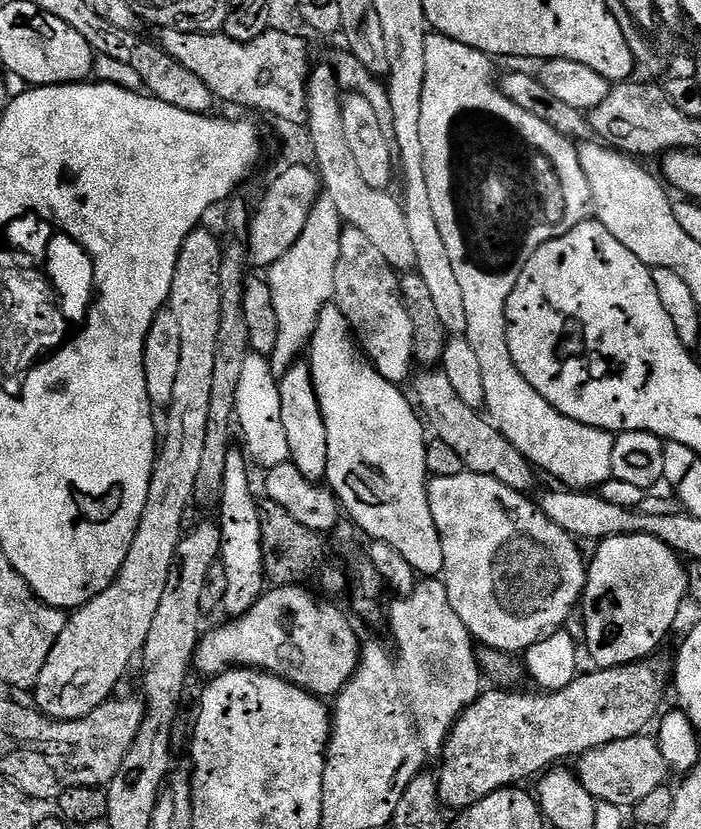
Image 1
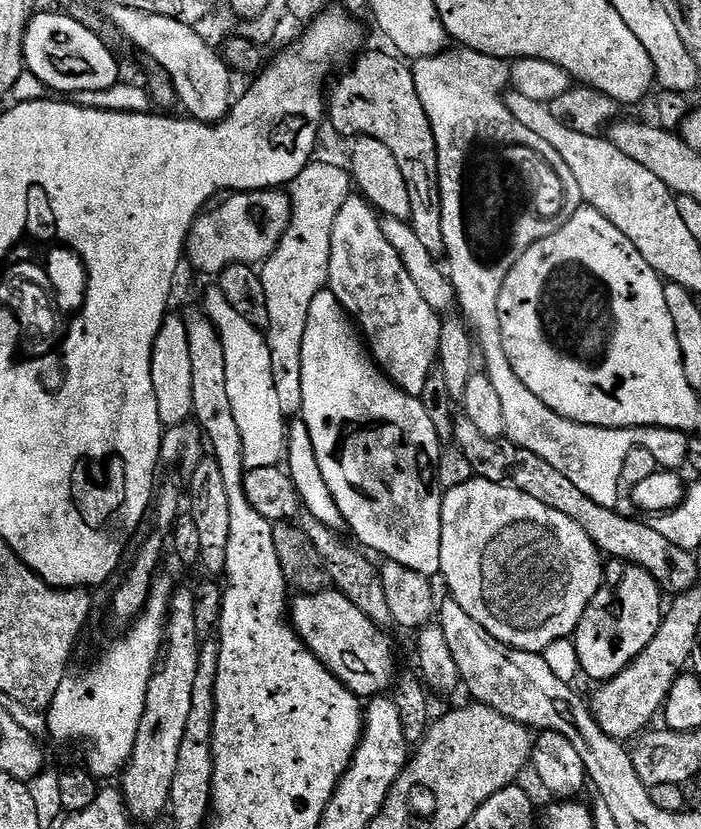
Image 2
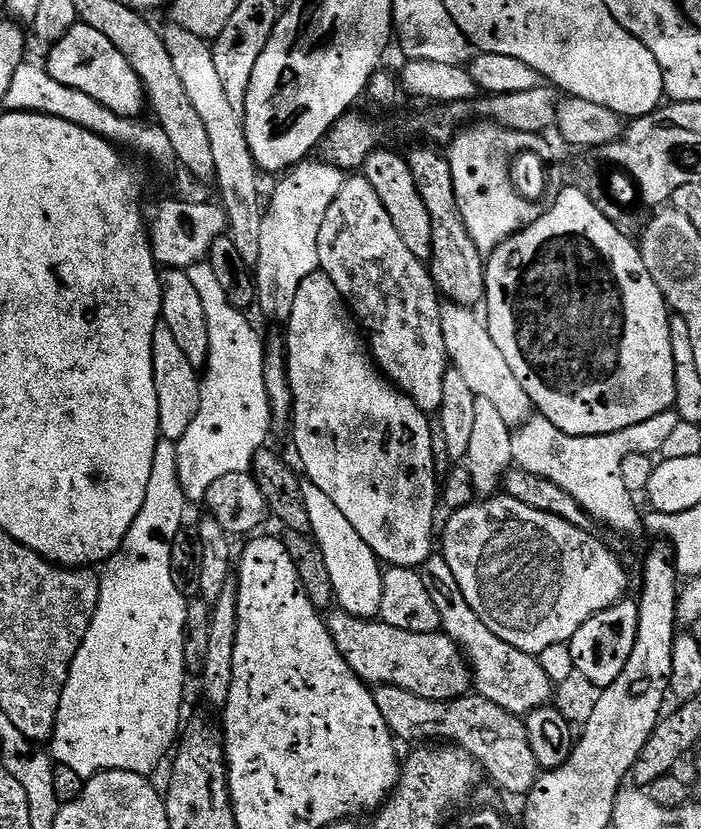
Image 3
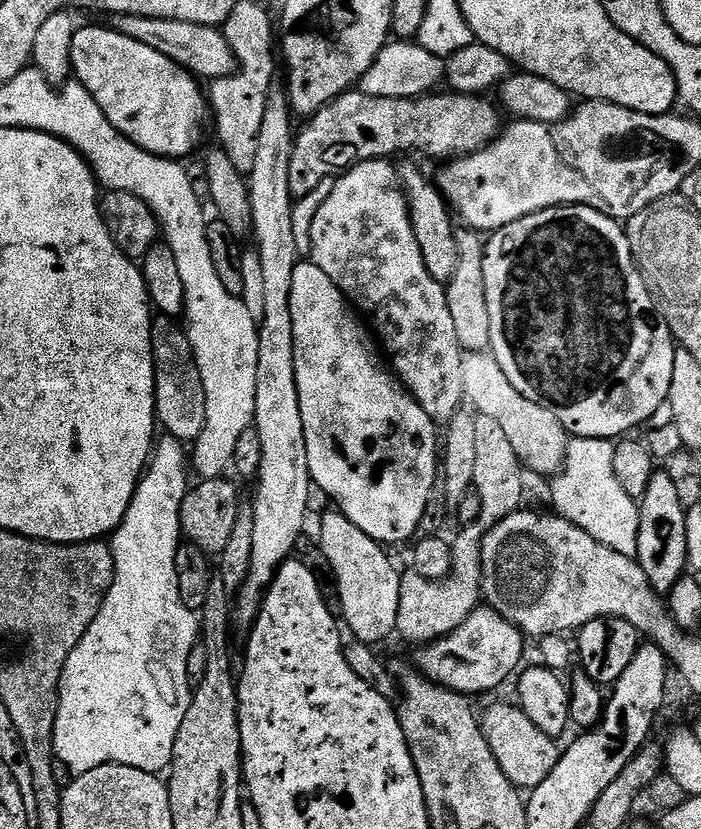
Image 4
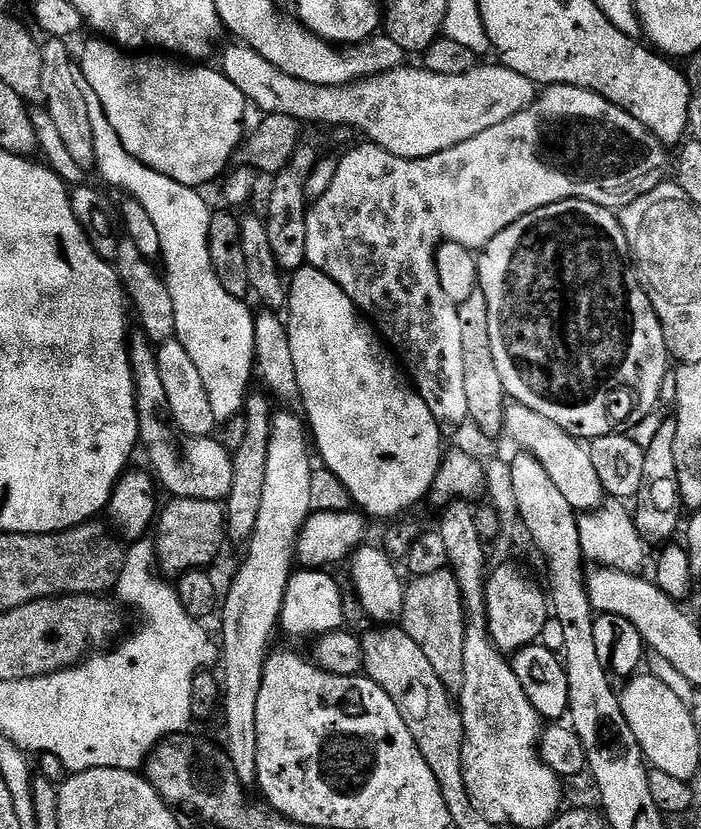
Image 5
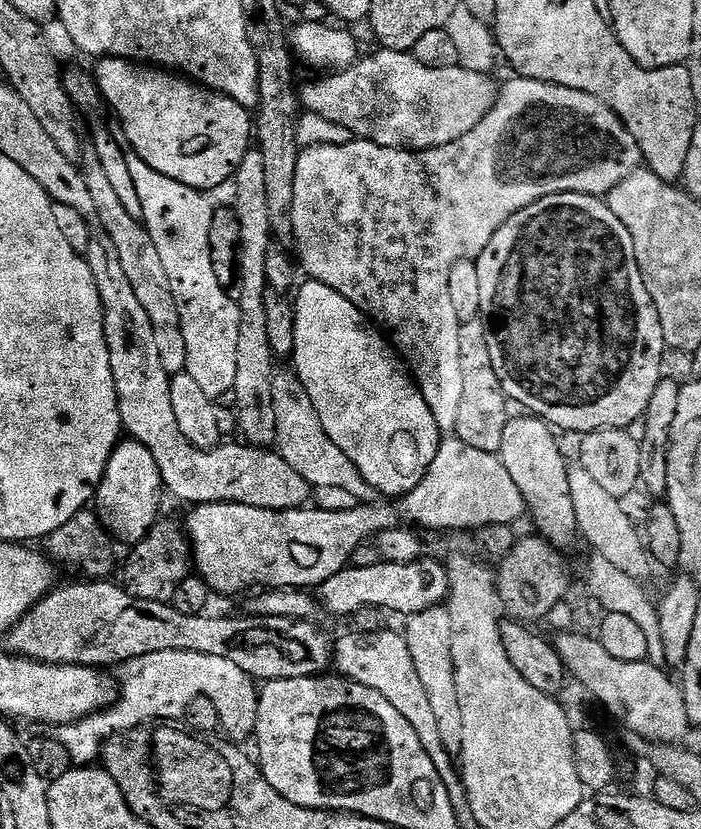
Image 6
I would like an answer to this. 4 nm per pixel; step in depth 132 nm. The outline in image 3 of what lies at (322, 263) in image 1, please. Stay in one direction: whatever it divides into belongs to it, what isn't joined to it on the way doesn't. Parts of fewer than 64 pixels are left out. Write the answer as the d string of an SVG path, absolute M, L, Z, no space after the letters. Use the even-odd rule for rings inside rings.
M309 158L301 164L297 164L284 177L281 177L274 196L269 201L261 231L261 253L259 262L254 268L256 281L257 303L263 312L280 322L287 321L291 315L294 304L294 296L298 287L310 274L319 271L320 259L318 258L318 237L322 228L326 212L331 202L338 196L338 192L344 185L346 174L333 164L328 164L318 158Z

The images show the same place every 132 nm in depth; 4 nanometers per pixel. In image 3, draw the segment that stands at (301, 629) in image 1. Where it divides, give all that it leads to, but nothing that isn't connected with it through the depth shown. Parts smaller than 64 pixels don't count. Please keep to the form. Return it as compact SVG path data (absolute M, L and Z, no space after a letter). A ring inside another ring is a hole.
M333 611L327 617L326 623L330 634L334 638L334 646L342 654L342 658L354 670L354 674L369 686L393 684L402 686L402 690L410 690L410 694L418 694L422 698L431 700L457 700L459 696L469 695L473 687L472 669L459 644L445 636L443 631L414 634L410 630L398 630L394 626L385 624L383 620L363 620L358 616L351 616L348 612Z

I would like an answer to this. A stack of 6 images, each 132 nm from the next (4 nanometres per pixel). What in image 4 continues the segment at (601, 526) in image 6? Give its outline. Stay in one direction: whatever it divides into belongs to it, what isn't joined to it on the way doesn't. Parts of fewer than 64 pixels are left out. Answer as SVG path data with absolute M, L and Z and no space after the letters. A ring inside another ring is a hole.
M481 350L465 355L462 359L462 382L467 403L473 404L475 411L486 418L494 418L502 426L502 434L514 446L514 454L529 473L537 472L540 476L555 477L564 467L570 439L564 431L562 422L550 414L538 402L530 402L510 386L510 378L502 374L502 366L487 351Z

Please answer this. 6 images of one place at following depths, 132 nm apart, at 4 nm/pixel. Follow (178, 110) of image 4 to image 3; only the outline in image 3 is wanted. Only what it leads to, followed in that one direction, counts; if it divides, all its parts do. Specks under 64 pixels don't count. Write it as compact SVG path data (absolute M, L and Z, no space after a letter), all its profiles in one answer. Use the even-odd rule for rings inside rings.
M77 22L72 29L47 49L48 72L62 86L70 86L74 90L82 90L82 94L90 94L94 102L102 102L106 110L114 110L114 114L122 114L133 118L143 117L146 112L146 95L144 86L134 66L126 62L122 50L106 38L106 34L98 34L88 24Z

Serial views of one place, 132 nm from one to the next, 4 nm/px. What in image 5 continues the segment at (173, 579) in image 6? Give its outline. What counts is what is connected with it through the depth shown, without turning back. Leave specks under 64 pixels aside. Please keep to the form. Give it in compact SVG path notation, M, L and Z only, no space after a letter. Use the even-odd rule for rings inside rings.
M182 500L163 505L155 525L154 543L159 571L168 578L179 578L192 569L207 569L216 560L220 547L226 544L224 504L219 500Z

